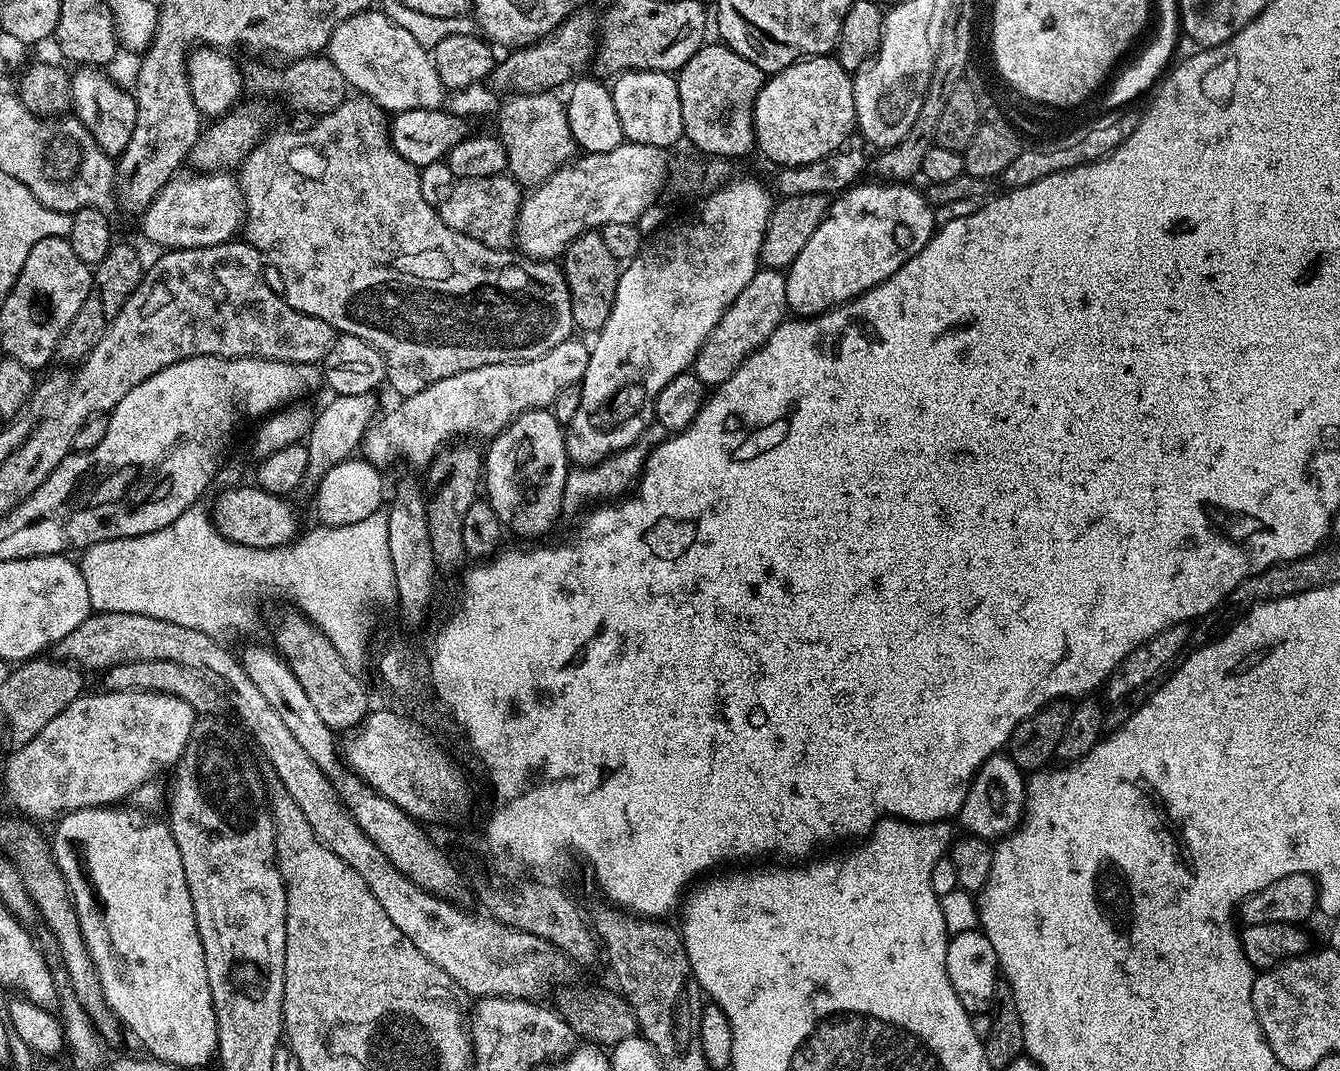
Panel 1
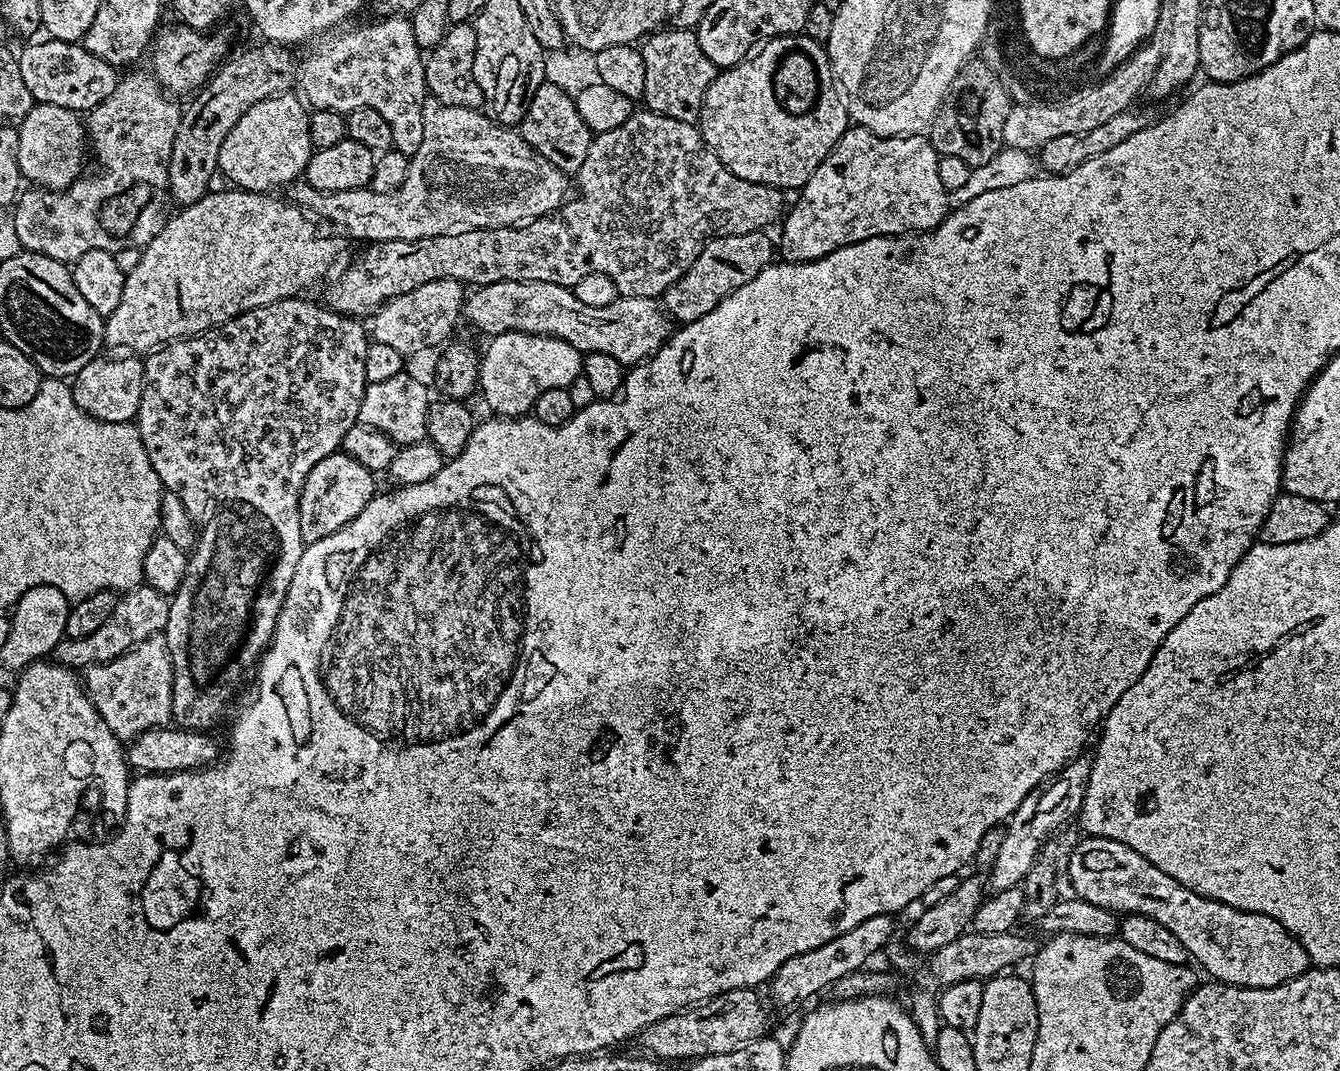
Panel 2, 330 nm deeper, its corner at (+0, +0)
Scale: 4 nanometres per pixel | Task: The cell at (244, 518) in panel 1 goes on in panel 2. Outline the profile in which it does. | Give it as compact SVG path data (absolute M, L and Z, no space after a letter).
M343 450L331 452L329 456L322 458L322 462L318 462L314 470L310 470L300 495L300 525L305 545L318 542L335 532L343 532L344 527L356 516L360 516L362 510L371 504L373 496L377 495L376 480L373 472L366 470L362 462L354 462L354 458L350 458Z

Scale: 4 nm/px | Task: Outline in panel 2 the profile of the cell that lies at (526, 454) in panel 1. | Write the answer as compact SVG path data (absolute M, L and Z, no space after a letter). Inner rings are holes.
M504 332L501 341L510 342L510 348L488 348L479 359L478 388L484 391L489 413L497 417L519 418L531 413L532 401L545 390L567 388L583 373L583 353L568 342L553 336L530 335L525 332ZM510 376L510 390L514 394L528 396L521 404L515 404L508 396L496 397L496 383L502 384Z

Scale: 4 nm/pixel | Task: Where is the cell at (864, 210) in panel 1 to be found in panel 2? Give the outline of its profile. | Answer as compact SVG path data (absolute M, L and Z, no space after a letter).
M859 126L848 127L842 134L840 141L832 147L832 153L814 170L814 174L804 183L804 187L799 189L797 196L800 197L797 198L796 205L794 205L793 208L791 205L791 207L787 209L786 215L782 220L784 229L780 232L780 240L778 236L779 255L781 252L781 254L784 255L781 257L789 264L801 264L802 262L810 262L811 260L822 258L842 246L850 246L851 244L862 242L866 238L874 238L875 236L903 236L909 232L927 232L933 228L937 228L950 211L950 193L944 189L941 180L938 179L939 161L940 156L934 150L934 146L927 135L879 136Z

